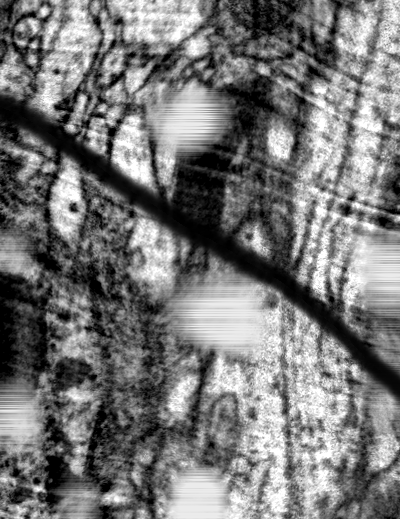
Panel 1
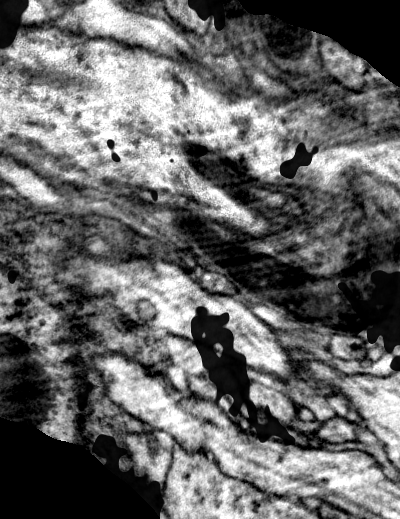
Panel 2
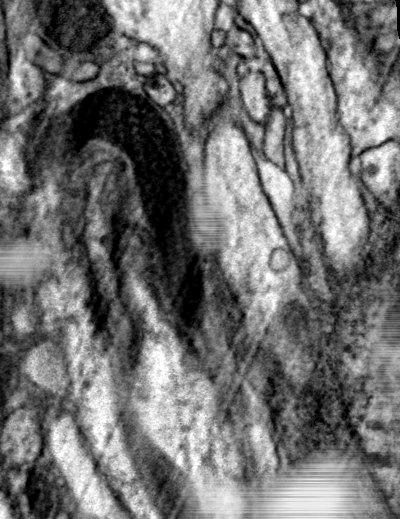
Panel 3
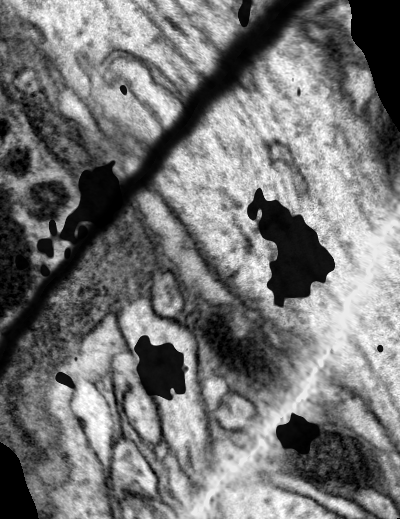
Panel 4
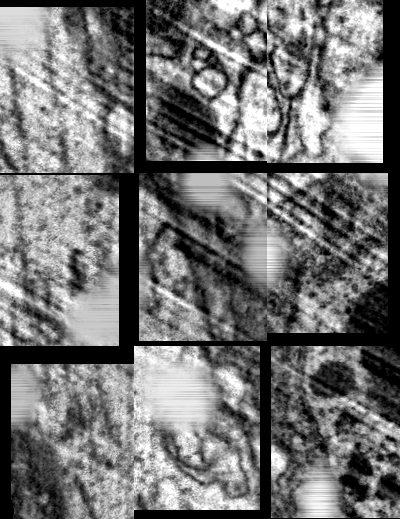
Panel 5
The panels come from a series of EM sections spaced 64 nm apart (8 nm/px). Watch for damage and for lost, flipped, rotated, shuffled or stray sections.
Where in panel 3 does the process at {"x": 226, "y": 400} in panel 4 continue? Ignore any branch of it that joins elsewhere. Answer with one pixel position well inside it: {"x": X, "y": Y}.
{"x": 162, "y": 91}

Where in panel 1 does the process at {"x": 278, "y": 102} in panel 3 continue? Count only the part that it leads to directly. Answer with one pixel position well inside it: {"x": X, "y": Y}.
{"x": 71, "y": 125}

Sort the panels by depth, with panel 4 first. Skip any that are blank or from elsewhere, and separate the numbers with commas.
4, 5, 1, 2, 3

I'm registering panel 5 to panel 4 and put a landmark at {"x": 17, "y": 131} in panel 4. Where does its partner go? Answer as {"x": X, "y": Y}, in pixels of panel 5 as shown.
{"x": 342, "y": 450}

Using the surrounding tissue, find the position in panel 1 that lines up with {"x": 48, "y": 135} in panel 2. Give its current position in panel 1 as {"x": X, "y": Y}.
{"x": 241, "y": 440}

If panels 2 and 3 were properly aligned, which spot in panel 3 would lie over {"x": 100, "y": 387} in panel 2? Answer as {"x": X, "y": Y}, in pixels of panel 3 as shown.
{"x": 364, "y": 239}

